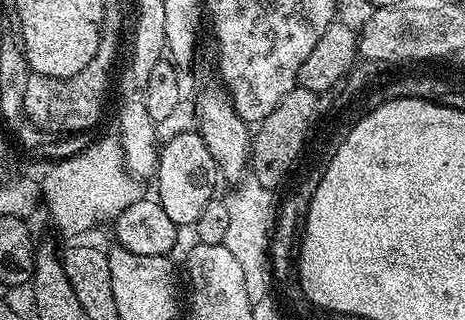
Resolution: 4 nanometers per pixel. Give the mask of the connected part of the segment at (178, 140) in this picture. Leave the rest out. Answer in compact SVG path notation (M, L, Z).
M192 128L181 129L169 142L163 143L158 151L154 173L155 197L162 208L166 208L166 216L170 216L178 228L191 227L198 220L202 208L206 208L206 204L210 204L217 193L218 167L214 156L210 156L206 140L202 140L202 136Z

